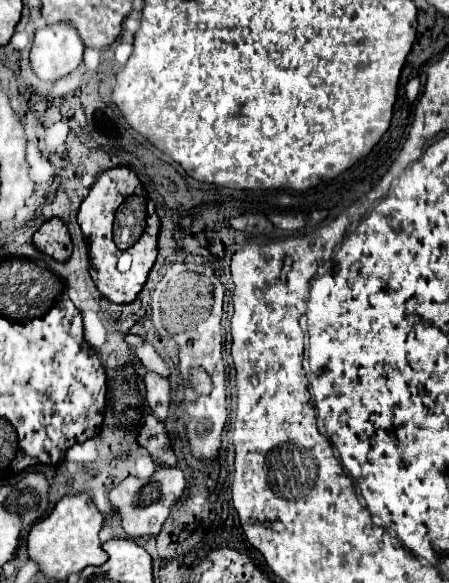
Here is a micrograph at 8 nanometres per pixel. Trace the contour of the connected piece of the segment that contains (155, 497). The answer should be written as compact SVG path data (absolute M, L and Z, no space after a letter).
M158 466L156 472L146 478L146 480L138 480L138 478L126 478L124 482L120 482L112 492L110 492L110 504L116 508L116 512L122 518L122 528L128 536L138 538L138 536L156 536L164 524L164 520L170 514L172 504L182 496L186 488L186 480L180 468L166 468L166 466Z

